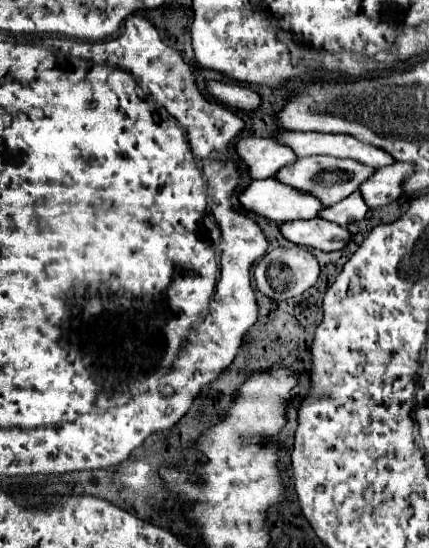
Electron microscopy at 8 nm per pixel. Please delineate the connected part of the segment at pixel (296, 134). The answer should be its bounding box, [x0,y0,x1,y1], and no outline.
[274,131,394,169]

